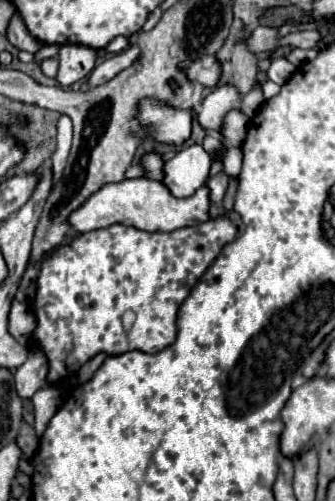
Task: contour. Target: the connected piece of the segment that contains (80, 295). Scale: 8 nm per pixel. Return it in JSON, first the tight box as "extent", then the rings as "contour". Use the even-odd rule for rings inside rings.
{"extent":[33,216,237,384],"contour":[[[219,216],[217,220],[209,220],[209,222],[203,222],[203,224],[197,224],[197,226],[187,226],[187,228],[179,228],[179,230],[173,230],[173,232],[145,232],[145,230],[137,230],[137,228],[131,228],[131,226],[125,226],[125,224],[113,224],[113,226],[107,226],[107,228],[101,228],[101,230],[93,230],[93,232],[85,232],[81,234],[77,240],[57,248],[43,264],[41,264],[41,270],[39,270],[39,278],[37,278],[37,296],[35,296],[35,302],[33,302],[33,312],[35,312],[35,318],[37,318],[37,330],[33,334],[33,342],[39,344],[39,348],[47,354],[49,358],[49,374],[47,374],[47,384],[57,384],[57,380],[63,380],[65,376],[77,372],[89,358],[93,358],[97,352],[107,352],[107,354],[123,354],[127,350],[141,350],[141,352],[159,352],[167,346],[171,346],[175,342],[175,336],[177,336],[177,312],[179,312],[179,306],[183,304],[183,300],[191,294],[191,290],[195,288],[195,284],[199,284],[201,276],[207,272],[207,268],[213,264],[213,260],[219,256],[219,252],[223,250],[225,244],[229,244],[231,240],[235,240],[237,236],[237,228],[235,224],[229,220],[229,218],[223,218]],[[125,308],[129,308],[133,314],[135,314],[135,320],[129,328],[123,326],[123,314],[125,314]]]}

